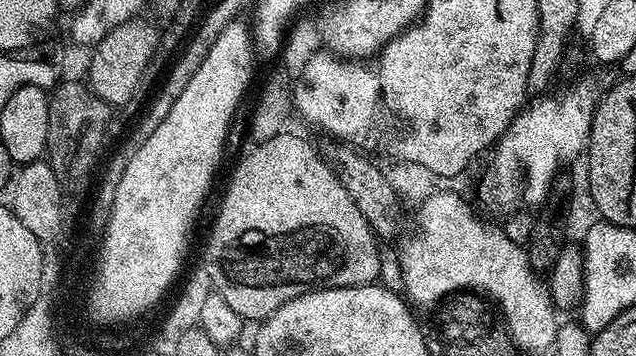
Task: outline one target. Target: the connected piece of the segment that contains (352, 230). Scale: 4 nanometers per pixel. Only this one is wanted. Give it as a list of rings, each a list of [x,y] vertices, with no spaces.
[[[286,132],[275,136],[266,142],[256,143],[252,147],[254,150],[238,164],[233,170],[233,175],[229,178],[229,187],[225,190],[225,195],[221,198],[221,207],[217,210],[217,219],[213,222],[213,227],[209,230],[209,243],[205,246],[205,261],[203,267],[210,274],[213,281],[212,289],[221,294],[223,300],[235,310],[239,317],[244,320],[257,318],[264,320],[283,304],[295,300],[301,294],[308,294],[311,290],[318,288],[329,290],[332,286],[367,286],[376,283],[381,277],[381,250],[379,249],[379,239],[367,224],[363,212],[355,208],[355,200],[343,188],[339,176],[333,171],[332,166],[321,156],[320,149],[312,146],[305,138],[300,138],[297,134]]]

